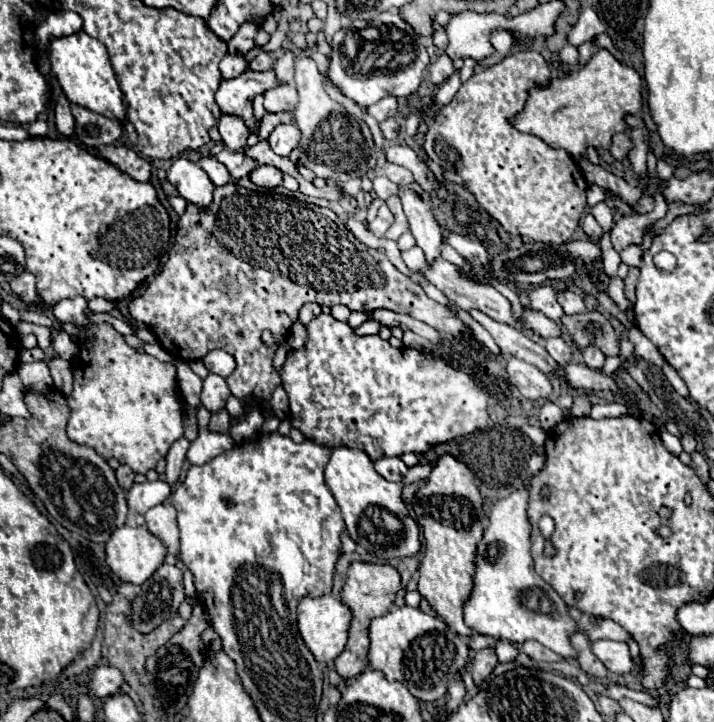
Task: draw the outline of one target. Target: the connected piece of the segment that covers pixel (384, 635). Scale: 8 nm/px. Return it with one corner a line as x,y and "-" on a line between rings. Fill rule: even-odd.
396,608
370,622
368,628
370,668
384,674
386,680
402,682
410,694
422,702
438,700
448,690
448,678
462,670
468,662
468,646
440,620
428,616
420,608

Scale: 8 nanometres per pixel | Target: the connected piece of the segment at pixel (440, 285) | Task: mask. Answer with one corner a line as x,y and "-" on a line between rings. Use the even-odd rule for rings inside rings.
414,246
414,248
410,248
410,250
404,250
404,252
402,252
402,260
406,262
406,266
408,266
412,272
422,274
426,282
434,284
434,286
436,286
450,302
454,302
458,308
462,308
462,310
476,308
476,310
488,314
490,318
494,318
494,320
498,320
498,322
506,322
506,324
518,326
518,324
514,322
514,318
512,318
510,302
508,302
498,290
494,290
494,288
488,286
488,284
472,284
472,280
464,280
464,276
460,276
460,272
458,272
458,266
454,266
454,264
442,260
442,258
436,258
436,260
428,262
426,256
424,256
424,252
422,252
418,246

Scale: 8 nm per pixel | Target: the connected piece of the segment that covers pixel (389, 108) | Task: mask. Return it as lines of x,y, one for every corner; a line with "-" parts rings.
394,96
382,98
380,102
376,102
376,104
372,104
372,106
368,108
368,114
370,114
372,118
376,118
376,122
382,122
382,120
394,116
394,114
396,114
396,98
394,98

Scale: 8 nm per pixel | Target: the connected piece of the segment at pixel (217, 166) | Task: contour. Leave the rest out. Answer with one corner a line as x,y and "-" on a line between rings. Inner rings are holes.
206,156
206,158
200,158
200,162
198,162
198,166
208,174
208,178
214,182
214,186
224,186
224,184
228,184
230,182
230,176
228,176
228,170
220,164
220,162
216,162
216,160
212,160
212,156

